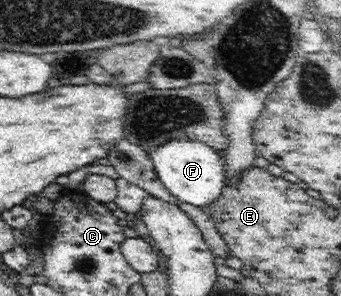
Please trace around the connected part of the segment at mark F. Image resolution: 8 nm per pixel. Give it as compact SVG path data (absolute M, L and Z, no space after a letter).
M174 139L172 144L163 144L148 155L154 163L158 178L172 195L188 204L205 209L217 200L225 187L223 164L219 154L220 152L210 145L195 140Z

